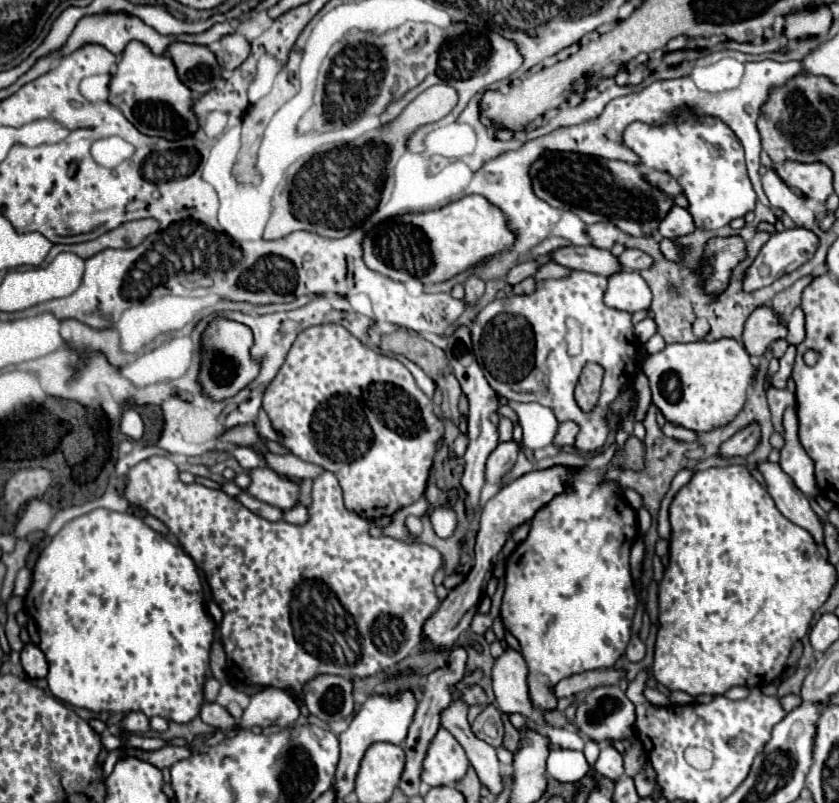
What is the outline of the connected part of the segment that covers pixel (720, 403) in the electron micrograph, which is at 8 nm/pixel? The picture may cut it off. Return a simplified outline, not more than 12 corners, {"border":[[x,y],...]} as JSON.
{"border":[[734,338],[668,344],[646,358],[652,404],[710,432],[756,378]]}

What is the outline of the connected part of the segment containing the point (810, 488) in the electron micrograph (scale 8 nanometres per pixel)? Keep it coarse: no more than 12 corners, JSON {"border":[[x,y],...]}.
{"border":[[794,406],[784,410],[780,468],[808,498],[816,496],[814,462],[798,442]]}

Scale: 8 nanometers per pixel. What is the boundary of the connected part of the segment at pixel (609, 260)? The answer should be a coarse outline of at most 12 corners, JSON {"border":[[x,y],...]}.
{"border":[[594,246],[556,250],[552,260],[572,270],[610,278],[622,264]]}

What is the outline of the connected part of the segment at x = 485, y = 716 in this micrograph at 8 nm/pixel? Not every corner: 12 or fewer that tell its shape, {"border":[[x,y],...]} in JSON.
{"border":[[488,704],[474,720],[476,738],[498,748],[504,724],[498,708]]}

